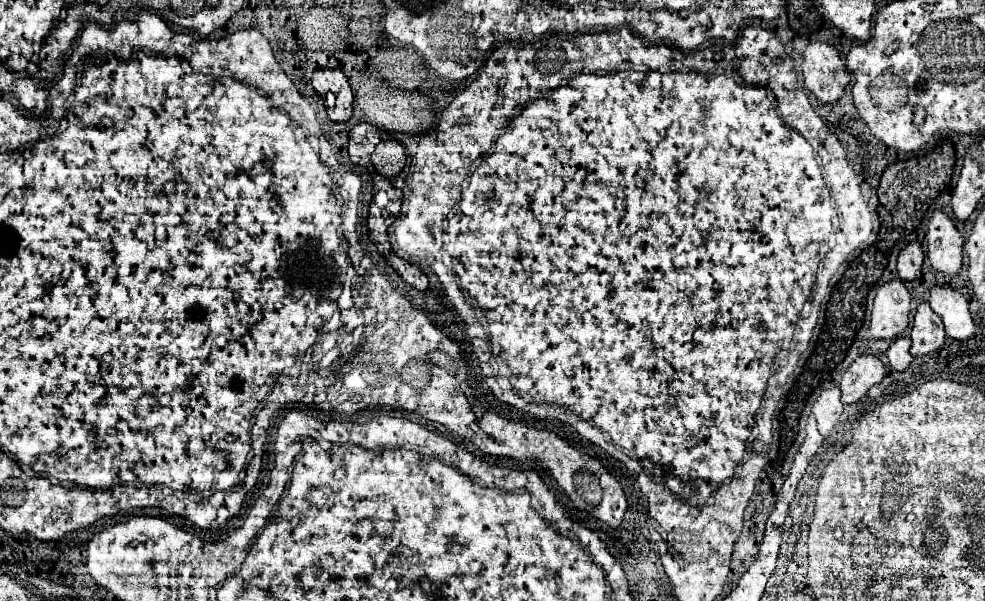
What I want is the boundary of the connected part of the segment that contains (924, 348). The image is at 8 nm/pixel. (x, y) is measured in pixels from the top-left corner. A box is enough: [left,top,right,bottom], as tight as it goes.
[910,302,946,356]

